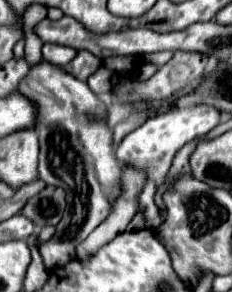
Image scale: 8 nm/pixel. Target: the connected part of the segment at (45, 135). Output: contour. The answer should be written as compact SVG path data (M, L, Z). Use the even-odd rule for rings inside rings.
M40 60L38 64L30 66L30 72L24 76L24 80L20 80L18 90L28 96L34 104L38 104L38 122L36 122L36 132L40 138L40 178L46 184L54 184L64 188L66 192L66 210L64 216L60 220L60 226L56 236L40 246L40 256L44 260L44 266L50 268L58 268L64 266L68 260L74 258L74 248L104 220L104 216L108 216L110 212L110 204L118 194L118 176L120 176L120 166L118 160L114 156L114 146L112 146L112 132L106 124L106 104L88 88L86 82L80 82L76 78L72 78L62 66L54 66L46 60ZM88 116L96 116L98 120L92 122L88 120Z

